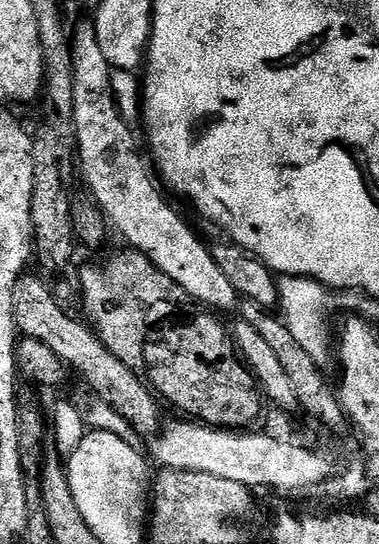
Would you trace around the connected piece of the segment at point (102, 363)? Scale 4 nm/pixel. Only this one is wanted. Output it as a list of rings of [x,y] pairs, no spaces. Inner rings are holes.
[[[33,273],[25,274],[16,287],[16,323],[20,327],[20,335],[42,341],[42,345],[50,345],[54,353],[73,372],[81,371],[92,391],[104,403],[112,406],[116,415],[121,415],[140,435],[155,436],[161,430],[160,407],[157,396],[150,390],[149,384],[141,380],[123,362],[121,356],[110,353],[104,340],[87,322],[79,323],[71,319],[60,308],[56,295]]]

